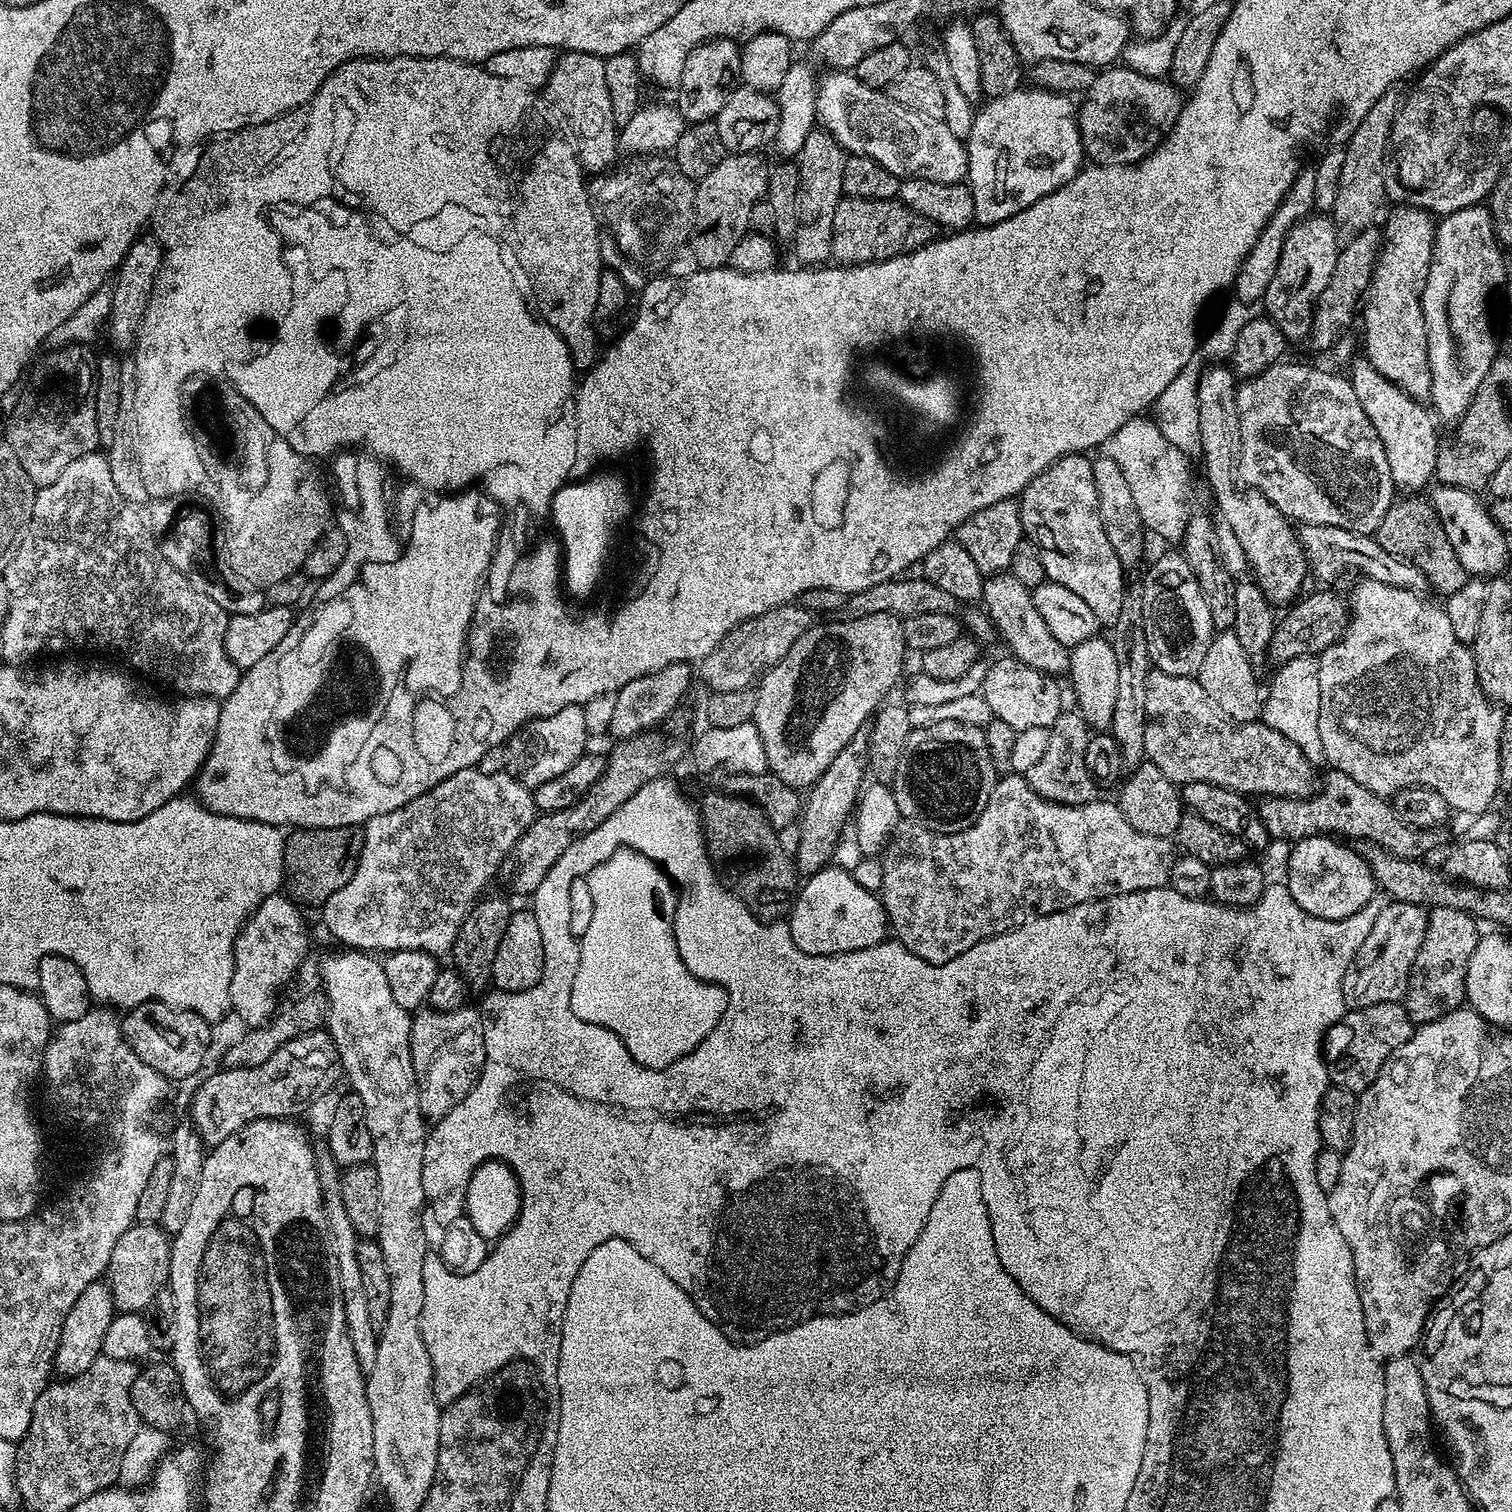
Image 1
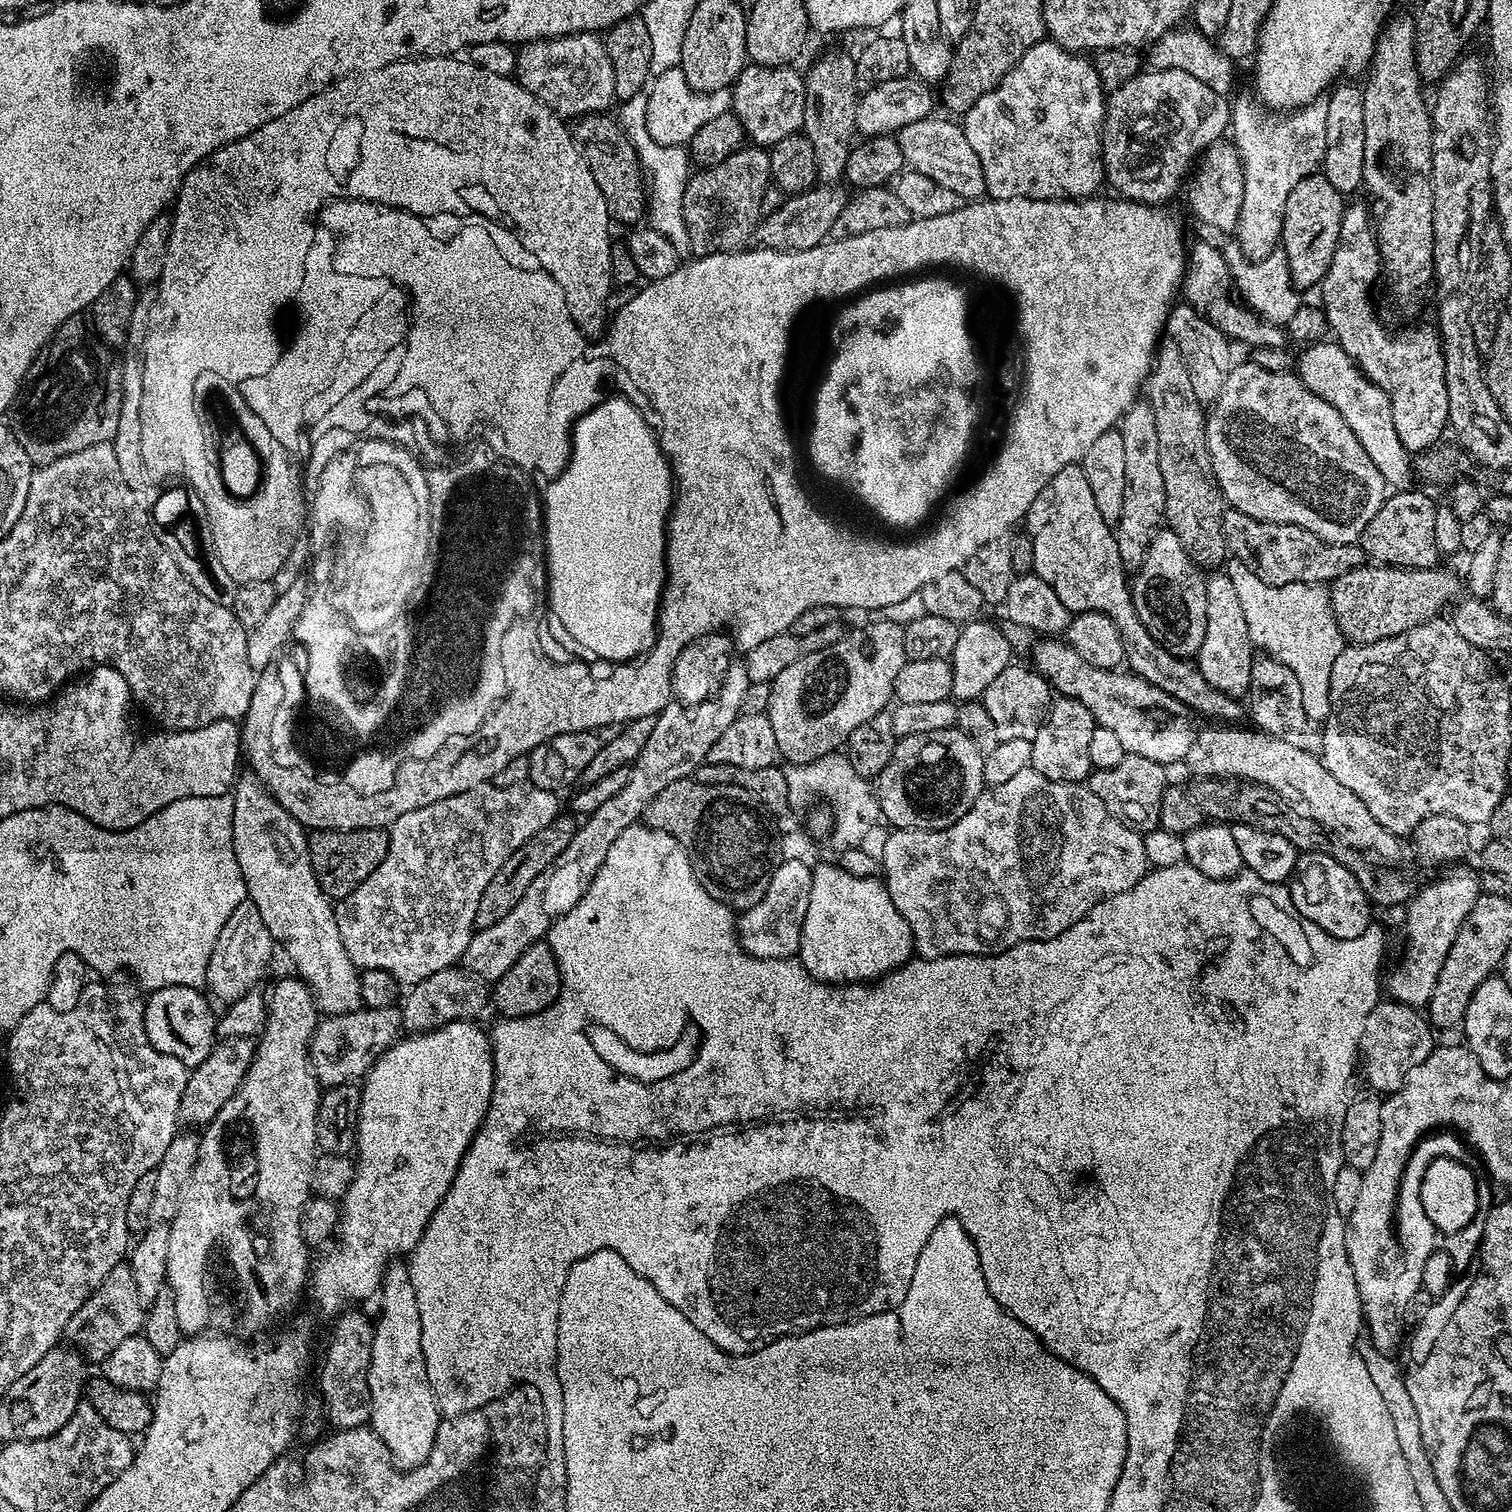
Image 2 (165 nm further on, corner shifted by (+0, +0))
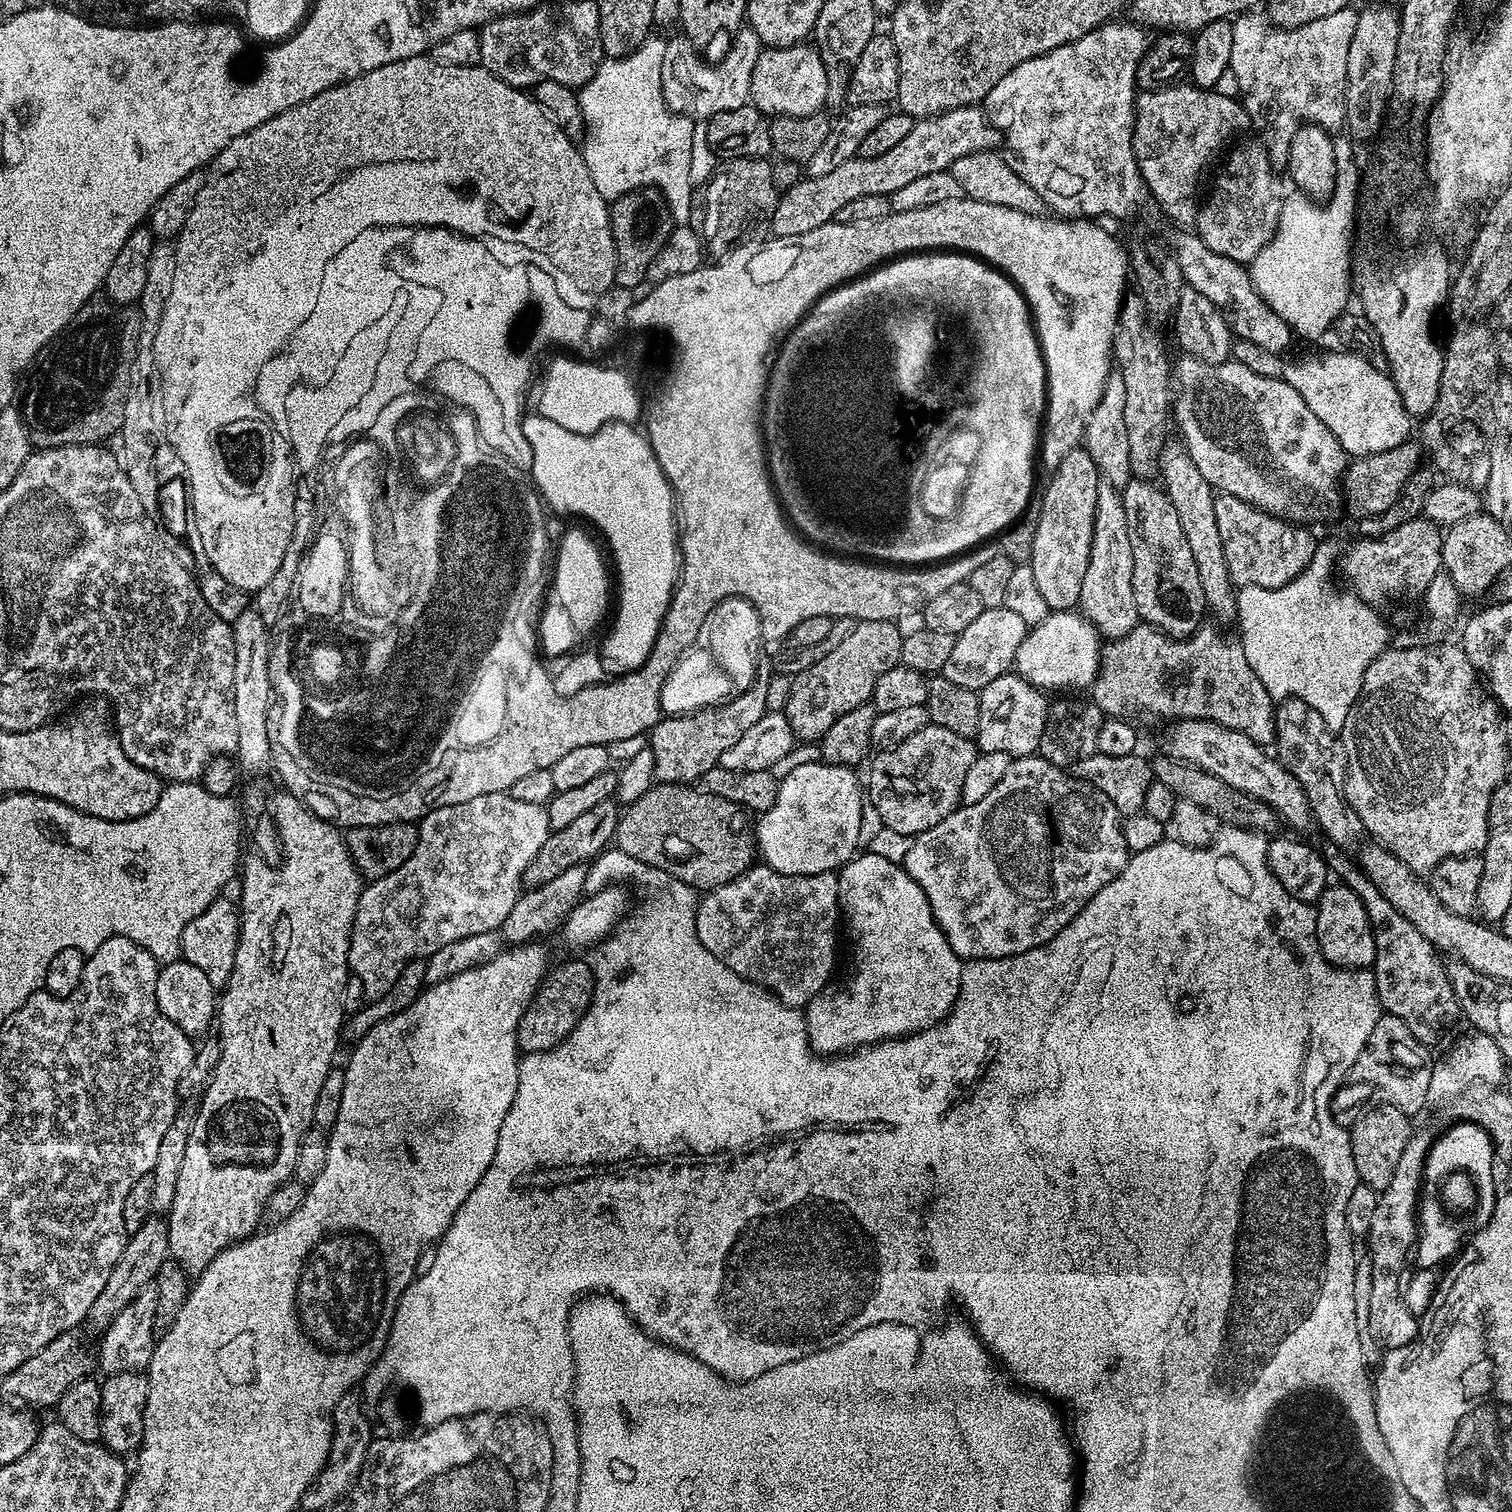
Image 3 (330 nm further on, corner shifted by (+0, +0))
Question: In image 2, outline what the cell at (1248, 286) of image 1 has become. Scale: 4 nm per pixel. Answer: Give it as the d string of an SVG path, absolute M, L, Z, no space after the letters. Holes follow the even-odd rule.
M1240 96L1230 104L1230 139L1239 150L1244 167L1242 210L1238 210L1234 240L1246 258L1261 260L1277 251L1280 244L1290 190L1294 190L1302 178L1321 171L1326 154L1328 105L1313 102L1305 108L1277 114L1249 96Z

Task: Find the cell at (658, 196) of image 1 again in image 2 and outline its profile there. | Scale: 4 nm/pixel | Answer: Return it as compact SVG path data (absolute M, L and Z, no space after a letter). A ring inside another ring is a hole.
M608 114L579 117L571 134L584 154L584 161L590 166L590 174L594 174L596 188L602 190L606 198L609 213L627 226L636 226L646 216L646 181L634 146L624 135L619 123L610 117Z

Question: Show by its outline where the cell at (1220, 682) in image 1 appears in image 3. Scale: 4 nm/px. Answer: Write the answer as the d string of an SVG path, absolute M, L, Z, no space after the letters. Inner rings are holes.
M1165 439L1160 446L1159 479L1164 492L1170 498L1174 510L1178 514L1178 523L1186 534L1186 542L1190 542L1190 550L1194 554L1194 563L1198 566L1198 579L1202 581L1204 603L1210 616L1221 625L1236 620L1237 589L1230 578L1230 570L1226 566L1226 554L1222 551L1222 538L1218 534L1218 522L1214 518L1214 502L1217 493L1202 478L1198 466L1190 458L1187 448L1179 439Z

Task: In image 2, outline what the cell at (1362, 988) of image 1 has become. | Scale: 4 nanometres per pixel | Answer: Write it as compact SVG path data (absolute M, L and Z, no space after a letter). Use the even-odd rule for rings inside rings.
M1452 872L1434 881L1429 888L1422 889L1417 896L1415 893L1407 901L1404 936L1408 939L1408 945L1404 948L1400 965L1388 978L1386 976L1386 992L1391 999L1400 1004L1409 1004L1417 1010L1427 1005L1430 994L1434 994L1434 984L1438 982L1442 962L1446 962L1446 954L1450 954L1450 946L1454 946L1458 930L1464 925L1470 910L1474 910L1474 904L1481 894L1480 880L1474 873Z

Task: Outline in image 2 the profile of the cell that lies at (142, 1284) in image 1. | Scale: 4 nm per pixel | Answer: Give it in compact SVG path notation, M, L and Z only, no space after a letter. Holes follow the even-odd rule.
M118 1263L114 1270L110 1270L110 1274L106 1274L106 1278L102 1278L90 1298L86 1298L82 1306L78 1306L78 1310L64 1327L63 1339L75 1348L85 1361L103 1362L121 1342L126 1342L126 1338L141 1335L145 1311L145 1301L140 1299L138 1286L134 1286L131 1263Z

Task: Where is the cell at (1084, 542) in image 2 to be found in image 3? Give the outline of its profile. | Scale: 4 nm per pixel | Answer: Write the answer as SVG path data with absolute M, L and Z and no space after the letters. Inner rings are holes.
M1079 446L1066 454L1047 479L1048 485L1044 484L1042 488L1044 501L1030 563L1038 591L1042 593L1042 598L1046 598L1049 610L1067 612L1080 603L1082 578L1086 578L1086 566L1090 562L1094 514L1102 477L1087 448Z

